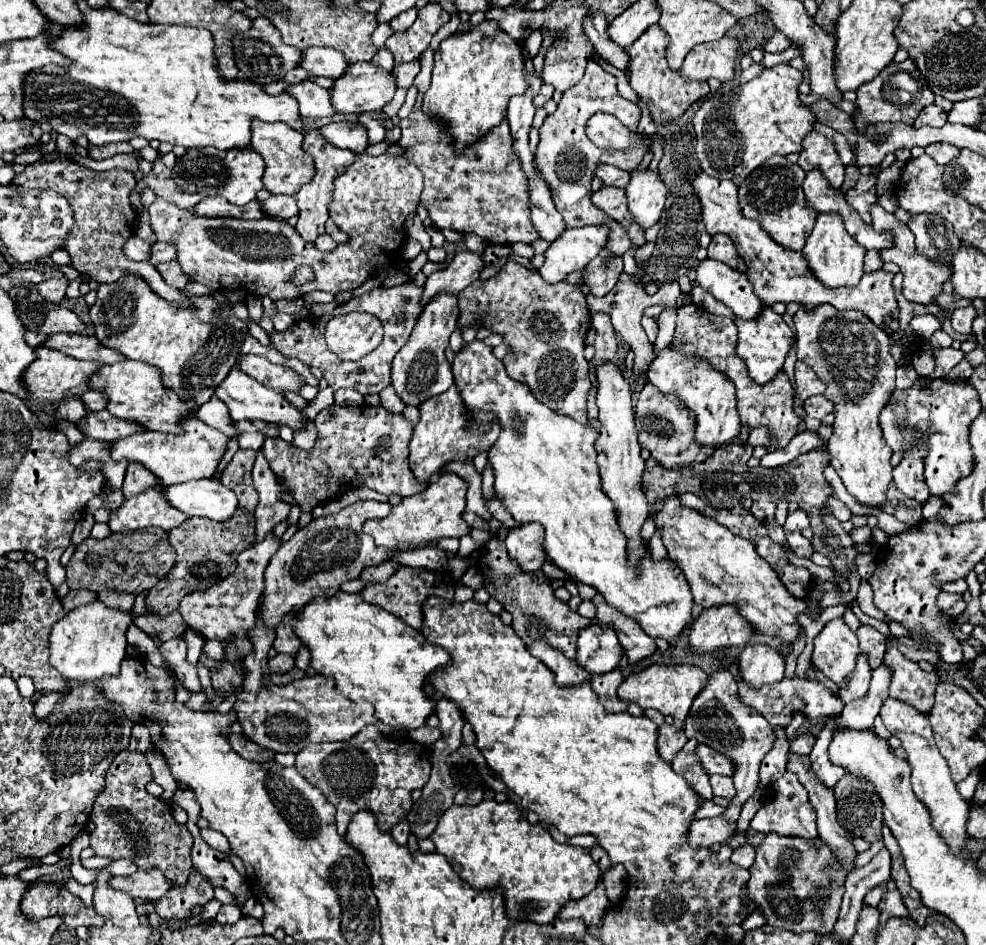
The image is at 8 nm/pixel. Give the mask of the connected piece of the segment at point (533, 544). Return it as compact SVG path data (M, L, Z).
M526 523L514 529L508 529L506 533L506 549L512 561L522 571L538 571L546 559L546 553L542 549L542 525L538 523Z

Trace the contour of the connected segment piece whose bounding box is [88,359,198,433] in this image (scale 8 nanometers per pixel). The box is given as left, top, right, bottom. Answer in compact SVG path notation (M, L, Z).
M126 359L114 365L100 365L98 371L88 379L88 387L90 391L104 393L108 397L106 411L110 411L114 417L134 421L150 431L178 433L178 421L198 409L194 403L180 401L176 393L170 393L162 385L160 369L154 369L152 365L138 363L138 361Z

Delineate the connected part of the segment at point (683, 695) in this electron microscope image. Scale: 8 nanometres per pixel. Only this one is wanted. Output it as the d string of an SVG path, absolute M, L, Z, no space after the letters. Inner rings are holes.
M648 665L640 673L630 673L622 681L622 685L618 687L618 697L620 701L634 701L642 709L656 709L662 715L674 717L676 721L684 721L694 697L704 689L706 681L708 675L696 665Z

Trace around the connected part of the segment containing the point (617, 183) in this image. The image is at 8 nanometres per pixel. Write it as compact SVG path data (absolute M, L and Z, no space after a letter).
M598 165L596 167L596 177L604 183L604 185L612 185L612 187L626 187L630 181L630 173L622 171L618 167L612 165Z

